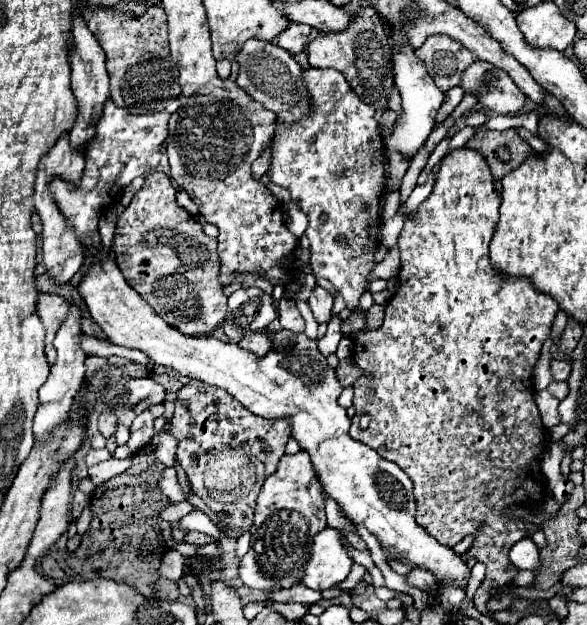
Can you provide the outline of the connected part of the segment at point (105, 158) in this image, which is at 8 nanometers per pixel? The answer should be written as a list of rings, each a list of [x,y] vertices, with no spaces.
[[[106,103],[102,117],[96,125],[96,137],[86,151],[86,169],[82,181],[76,189],[70,189],[70,183],[62,179],[54,179],[50,183],[50,193],[68,221],[74,225],[76,235],[82,245],[100,245],[98,219],[106,205],[112,205],[124,185],[128,185],[134,177],[150,173],[162,157],[162,143],[168,137],[168,119],[170,113],[150,113],[150,115],[132,115],[126,109],[120,109],[112,103]]]

